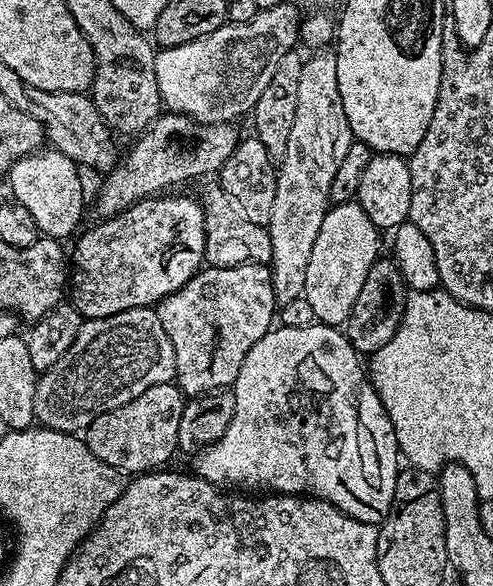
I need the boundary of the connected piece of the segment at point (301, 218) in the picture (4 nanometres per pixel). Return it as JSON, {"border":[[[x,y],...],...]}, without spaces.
{"border":[[[317,49],[312,52],[313,55],[304,60],[299,73],[299,101],[295,104],[295,125],[291,125],[291,138],[287,141],[287,153],[279,161],[277,167],[277,184],[275,185],[275,206],[271,208],[271,221],[269,222],[269,236],[271,237],[271,274],[273,277],[273,295],[277,298],[278,304],[290,303],[296,299],[302,298],[305,293],[305,274],[307,273],[307,261],[311,261],[311,249],[315,245],[315,236],[319,234],[319,225],[323,225],[323,217],[329,210],[331,204],[329,201],[329,190],[331,181],[335,177],[335,169],[339,169],[339,161],[343,161],[347,149],[355,142],[347,113],[343,113],[343,97],[339,93],[339,73],[337,72],[337,53],[333,49]]]}

